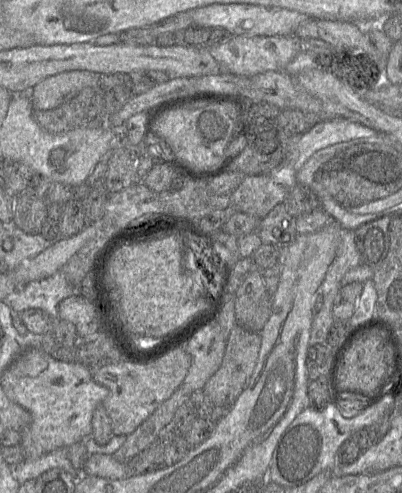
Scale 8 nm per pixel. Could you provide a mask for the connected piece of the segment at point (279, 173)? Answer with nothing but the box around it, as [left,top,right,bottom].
[270,117,380,190]

